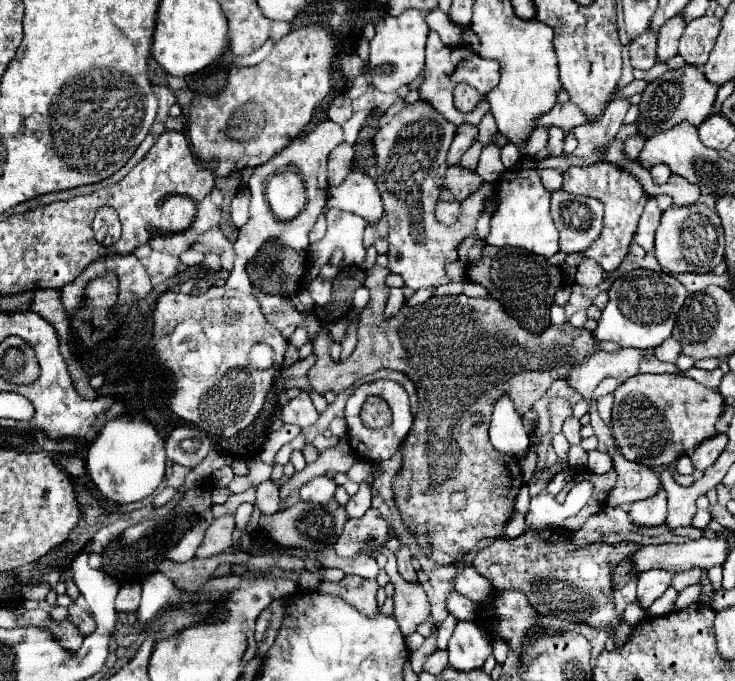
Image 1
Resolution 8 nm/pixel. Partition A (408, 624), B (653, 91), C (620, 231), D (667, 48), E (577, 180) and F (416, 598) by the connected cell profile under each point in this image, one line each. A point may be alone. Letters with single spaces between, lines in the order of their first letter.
A F
B
C E
D

